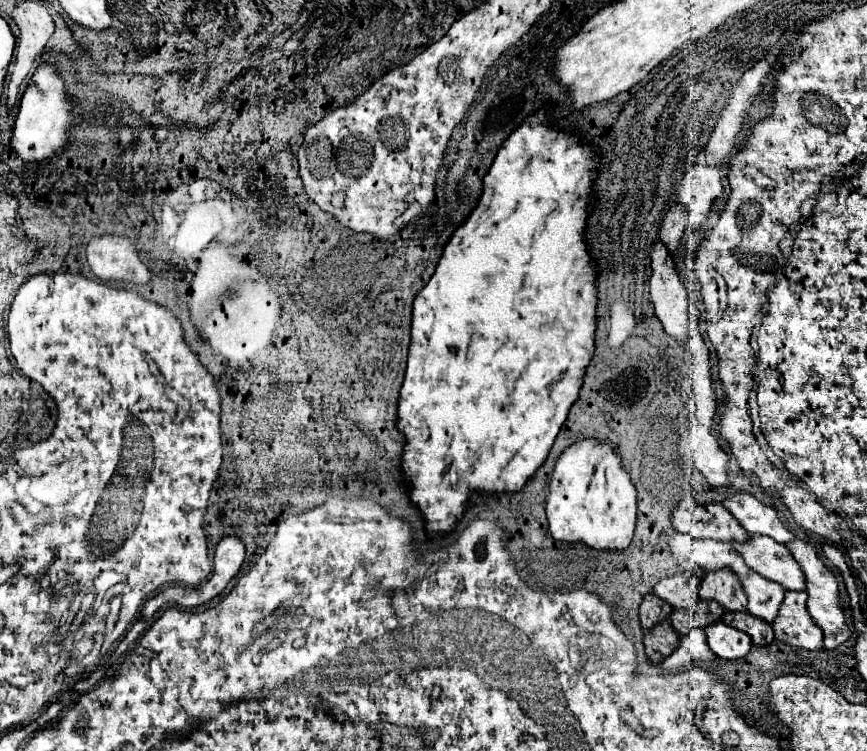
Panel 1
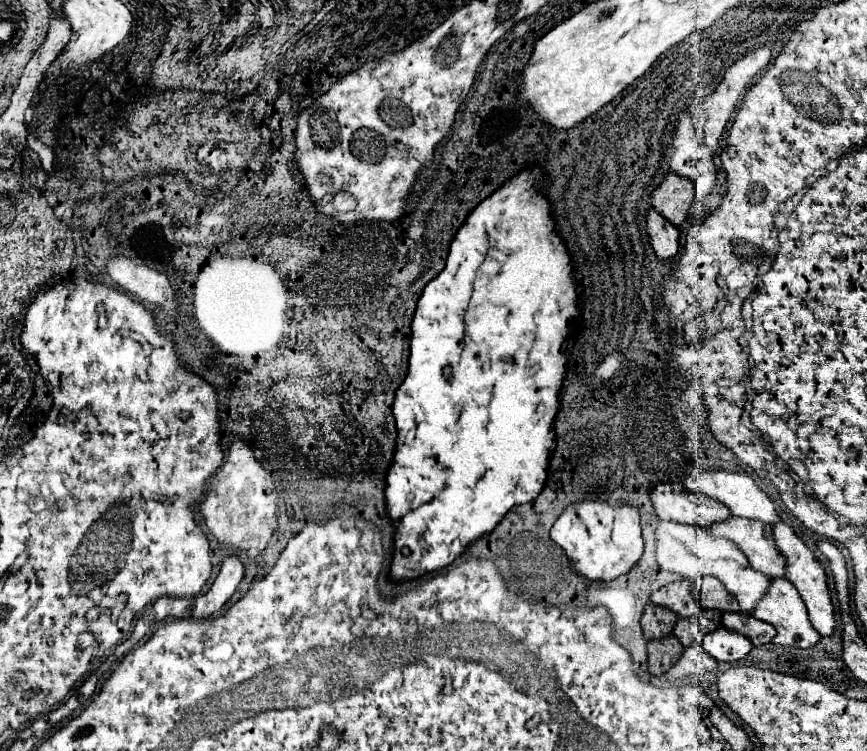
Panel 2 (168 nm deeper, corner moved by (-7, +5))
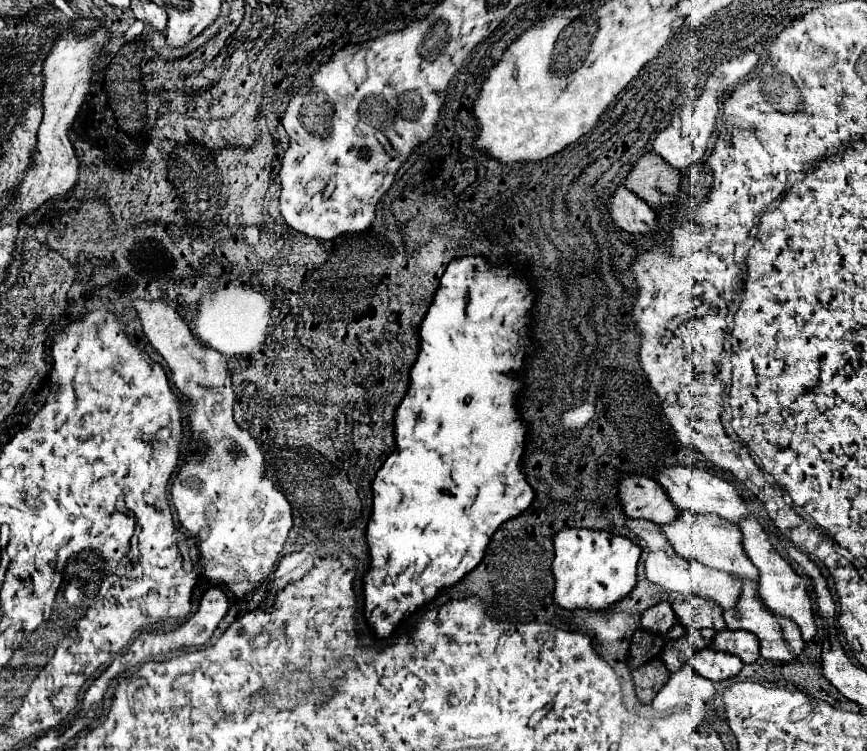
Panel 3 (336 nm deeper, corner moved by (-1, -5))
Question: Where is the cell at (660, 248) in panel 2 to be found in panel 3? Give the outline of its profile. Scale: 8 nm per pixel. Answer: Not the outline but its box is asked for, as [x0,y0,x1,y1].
[610,185,656,235]

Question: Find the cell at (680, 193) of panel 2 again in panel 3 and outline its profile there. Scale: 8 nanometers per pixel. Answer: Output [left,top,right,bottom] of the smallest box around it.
[624,151,680,207]

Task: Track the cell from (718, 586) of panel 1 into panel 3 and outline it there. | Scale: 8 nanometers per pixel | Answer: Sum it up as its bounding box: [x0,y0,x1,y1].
[672,597,726,631]

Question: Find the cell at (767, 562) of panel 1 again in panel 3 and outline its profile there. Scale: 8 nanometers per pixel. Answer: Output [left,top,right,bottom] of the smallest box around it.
[660,511,758,579]

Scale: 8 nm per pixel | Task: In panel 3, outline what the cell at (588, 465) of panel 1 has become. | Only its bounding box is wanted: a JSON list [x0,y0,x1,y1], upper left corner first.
[554,529,642,611]

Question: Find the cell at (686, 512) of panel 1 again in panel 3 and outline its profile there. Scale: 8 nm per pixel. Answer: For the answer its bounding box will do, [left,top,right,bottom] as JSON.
[618,475,678,525]

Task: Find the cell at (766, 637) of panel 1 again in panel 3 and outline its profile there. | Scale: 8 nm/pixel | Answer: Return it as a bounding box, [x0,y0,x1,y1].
[710,631,758,663]

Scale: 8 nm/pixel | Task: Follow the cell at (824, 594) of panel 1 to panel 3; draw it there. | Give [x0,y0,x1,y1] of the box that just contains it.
[738,517,816,641]

